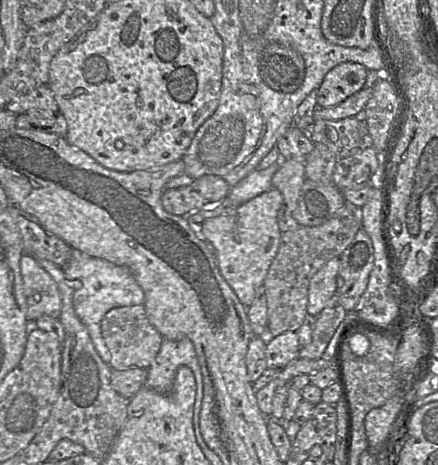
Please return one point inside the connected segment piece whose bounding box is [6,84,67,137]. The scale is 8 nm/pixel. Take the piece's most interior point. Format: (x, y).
(39, 104)

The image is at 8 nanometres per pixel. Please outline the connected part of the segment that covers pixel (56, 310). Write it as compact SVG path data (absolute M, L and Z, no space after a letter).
M29 254L21 257L20 272L27 303L27 320L36 321L41 316L60 318L61 295L49 273Z

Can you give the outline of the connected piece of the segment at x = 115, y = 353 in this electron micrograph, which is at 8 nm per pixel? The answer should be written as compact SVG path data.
M144 304L110 310L102 319L101 332L103 340L110 351L111 360L108 365L112 370L148 369L155 360L164 339L149 322Z

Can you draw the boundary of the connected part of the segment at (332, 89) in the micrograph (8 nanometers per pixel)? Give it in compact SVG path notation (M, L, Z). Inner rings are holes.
M344 62L331 69L317 89L317 107L336 106L360 91L368 69L356 62Z

